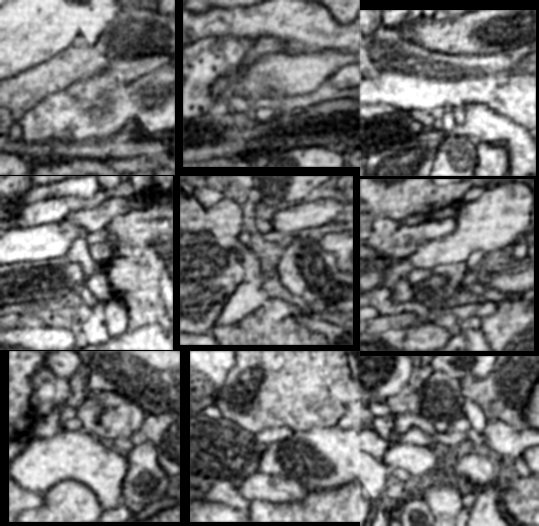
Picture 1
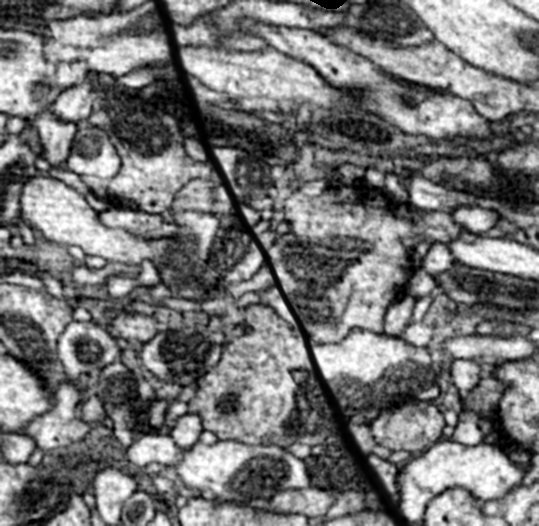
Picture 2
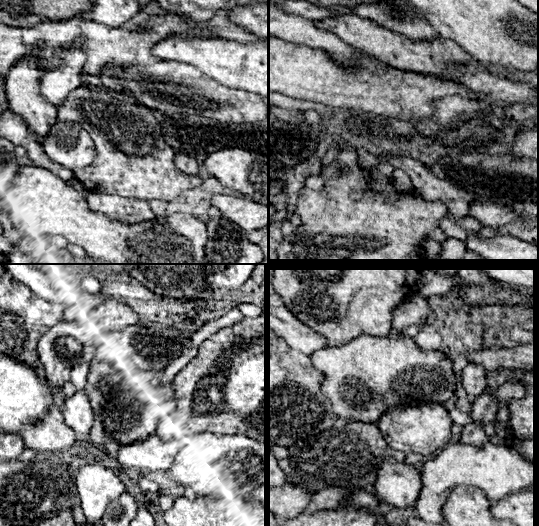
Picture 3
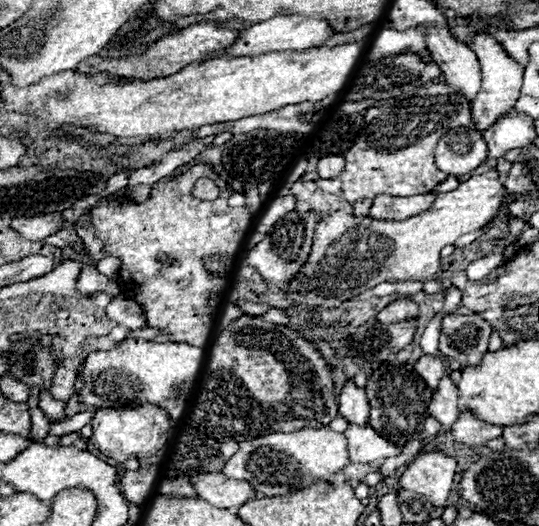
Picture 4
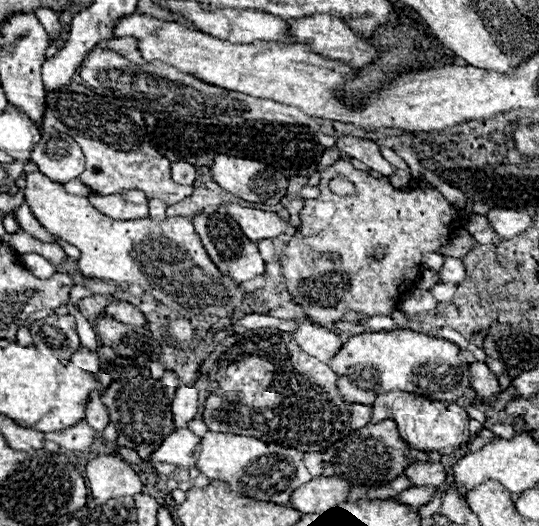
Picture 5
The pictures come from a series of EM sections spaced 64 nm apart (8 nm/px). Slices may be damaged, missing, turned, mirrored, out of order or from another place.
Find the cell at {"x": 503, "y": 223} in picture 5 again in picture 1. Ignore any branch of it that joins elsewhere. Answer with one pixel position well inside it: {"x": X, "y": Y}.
{"x": 49, "y": 212}

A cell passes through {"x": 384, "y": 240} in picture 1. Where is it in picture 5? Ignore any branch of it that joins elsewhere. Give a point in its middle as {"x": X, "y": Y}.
{"x": 132, "y": 205}

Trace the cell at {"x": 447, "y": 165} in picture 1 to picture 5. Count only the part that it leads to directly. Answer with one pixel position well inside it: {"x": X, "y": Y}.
{"x": 58, "y": 156}

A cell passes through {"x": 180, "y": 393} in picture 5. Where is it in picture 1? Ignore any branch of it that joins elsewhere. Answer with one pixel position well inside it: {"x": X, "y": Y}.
{"x": 369, "y": 442}

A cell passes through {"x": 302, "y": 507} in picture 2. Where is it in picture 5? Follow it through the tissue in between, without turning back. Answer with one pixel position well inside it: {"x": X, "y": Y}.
{"x": 323, "y": 494}

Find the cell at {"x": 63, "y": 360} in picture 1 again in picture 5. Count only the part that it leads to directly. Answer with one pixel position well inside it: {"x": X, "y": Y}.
{"x": 485, "y": 383}

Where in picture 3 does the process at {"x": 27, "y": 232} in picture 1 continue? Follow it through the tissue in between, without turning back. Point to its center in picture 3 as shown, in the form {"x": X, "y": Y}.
{"x": 509, "y": 253}

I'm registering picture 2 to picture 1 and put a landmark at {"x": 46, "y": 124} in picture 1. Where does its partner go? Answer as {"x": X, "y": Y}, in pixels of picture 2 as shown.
{"x": 469, "y": 128}

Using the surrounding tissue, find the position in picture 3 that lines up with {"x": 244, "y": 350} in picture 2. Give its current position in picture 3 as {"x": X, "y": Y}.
{"x": 220, "y": 342}

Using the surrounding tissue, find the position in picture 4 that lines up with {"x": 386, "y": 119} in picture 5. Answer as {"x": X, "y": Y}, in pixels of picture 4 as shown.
{"x": 153, "y": 125}

